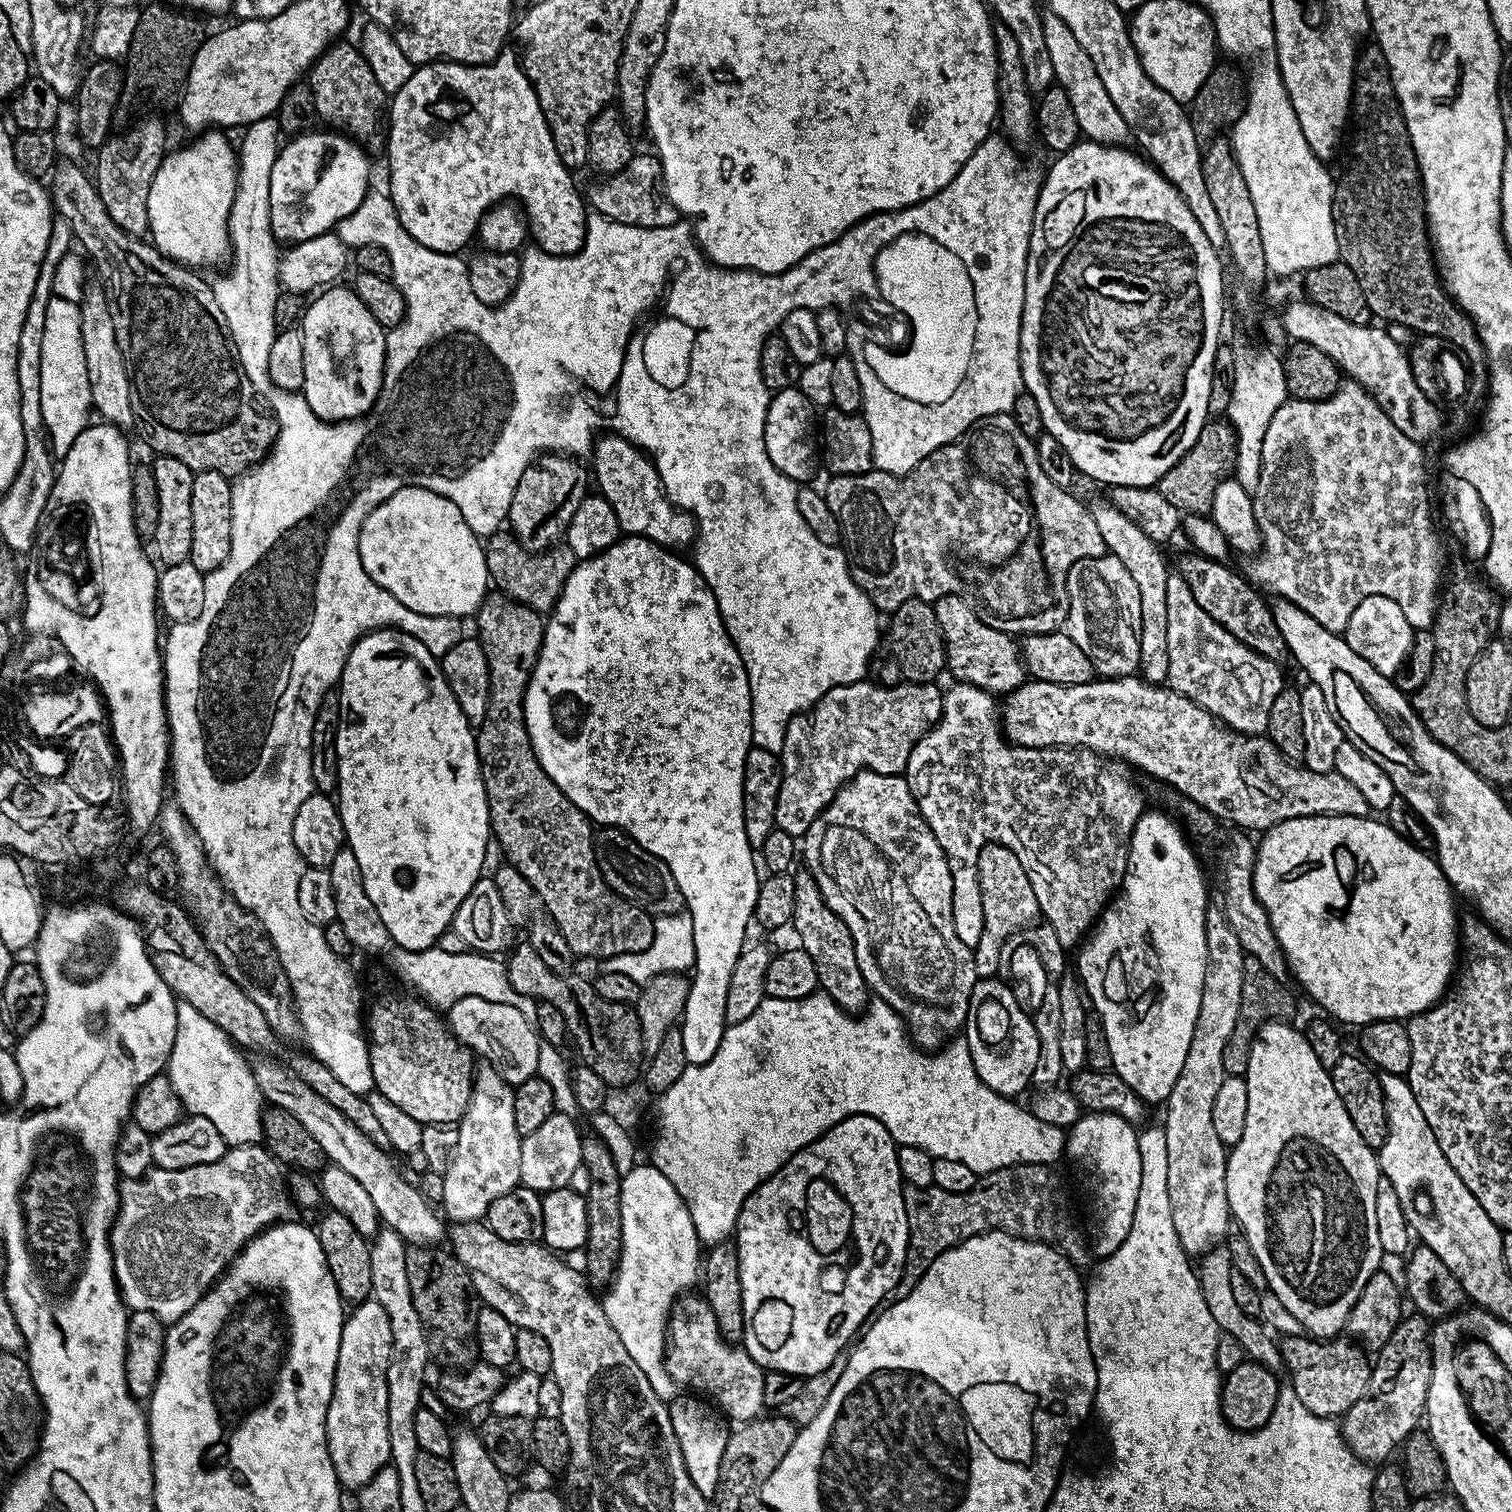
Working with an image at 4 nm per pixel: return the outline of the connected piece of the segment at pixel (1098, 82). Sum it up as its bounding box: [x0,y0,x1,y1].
[1042,11,1130,146]

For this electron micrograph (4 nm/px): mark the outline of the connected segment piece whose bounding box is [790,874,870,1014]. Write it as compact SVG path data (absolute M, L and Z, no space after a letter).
M796 876L791 927L796 927L799 947L804 948L810 958L814 958L823 995L831 998L846 1013L863 1013L869 1007L870 993L858 964L858 954L854 950L854 936L843 924L842 918L823 900L817 881L816 876Z

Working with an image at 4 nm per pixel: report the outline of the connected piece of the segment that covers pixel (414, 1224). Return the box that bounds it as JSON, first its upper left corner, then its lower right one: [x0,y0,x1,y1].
[252,1058,446,1246]

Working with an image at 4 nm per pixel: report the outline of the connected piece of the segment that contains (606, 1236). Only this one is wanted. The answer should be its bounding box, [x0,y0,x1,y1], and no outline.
[581,1135,622,1289]

